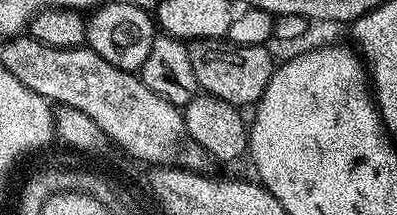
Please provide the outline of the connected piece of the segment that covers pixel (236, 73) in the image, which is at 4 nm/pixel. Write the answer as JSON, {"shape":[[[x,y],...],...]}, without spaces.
{"shape":[[[214,38],[195,40],[187,47],[198,89],[204,94],[217,96],[217,100],[225,100],[225,104],[240,108],[251,108],[258,103],[275,71],[276,59],[271,59],[267,49],[266,45],[237,46],[233,42]]]}

